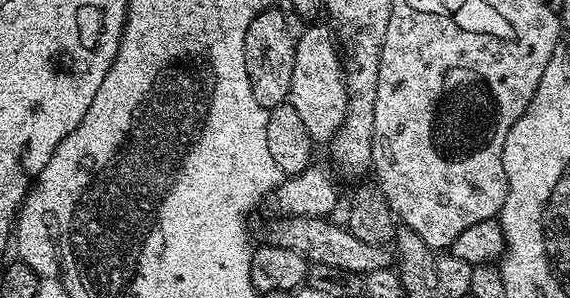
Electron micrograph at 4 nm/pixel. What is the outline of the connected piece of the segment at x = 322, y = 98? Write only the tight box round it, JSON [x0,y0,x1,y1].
[290,24,350,143]

